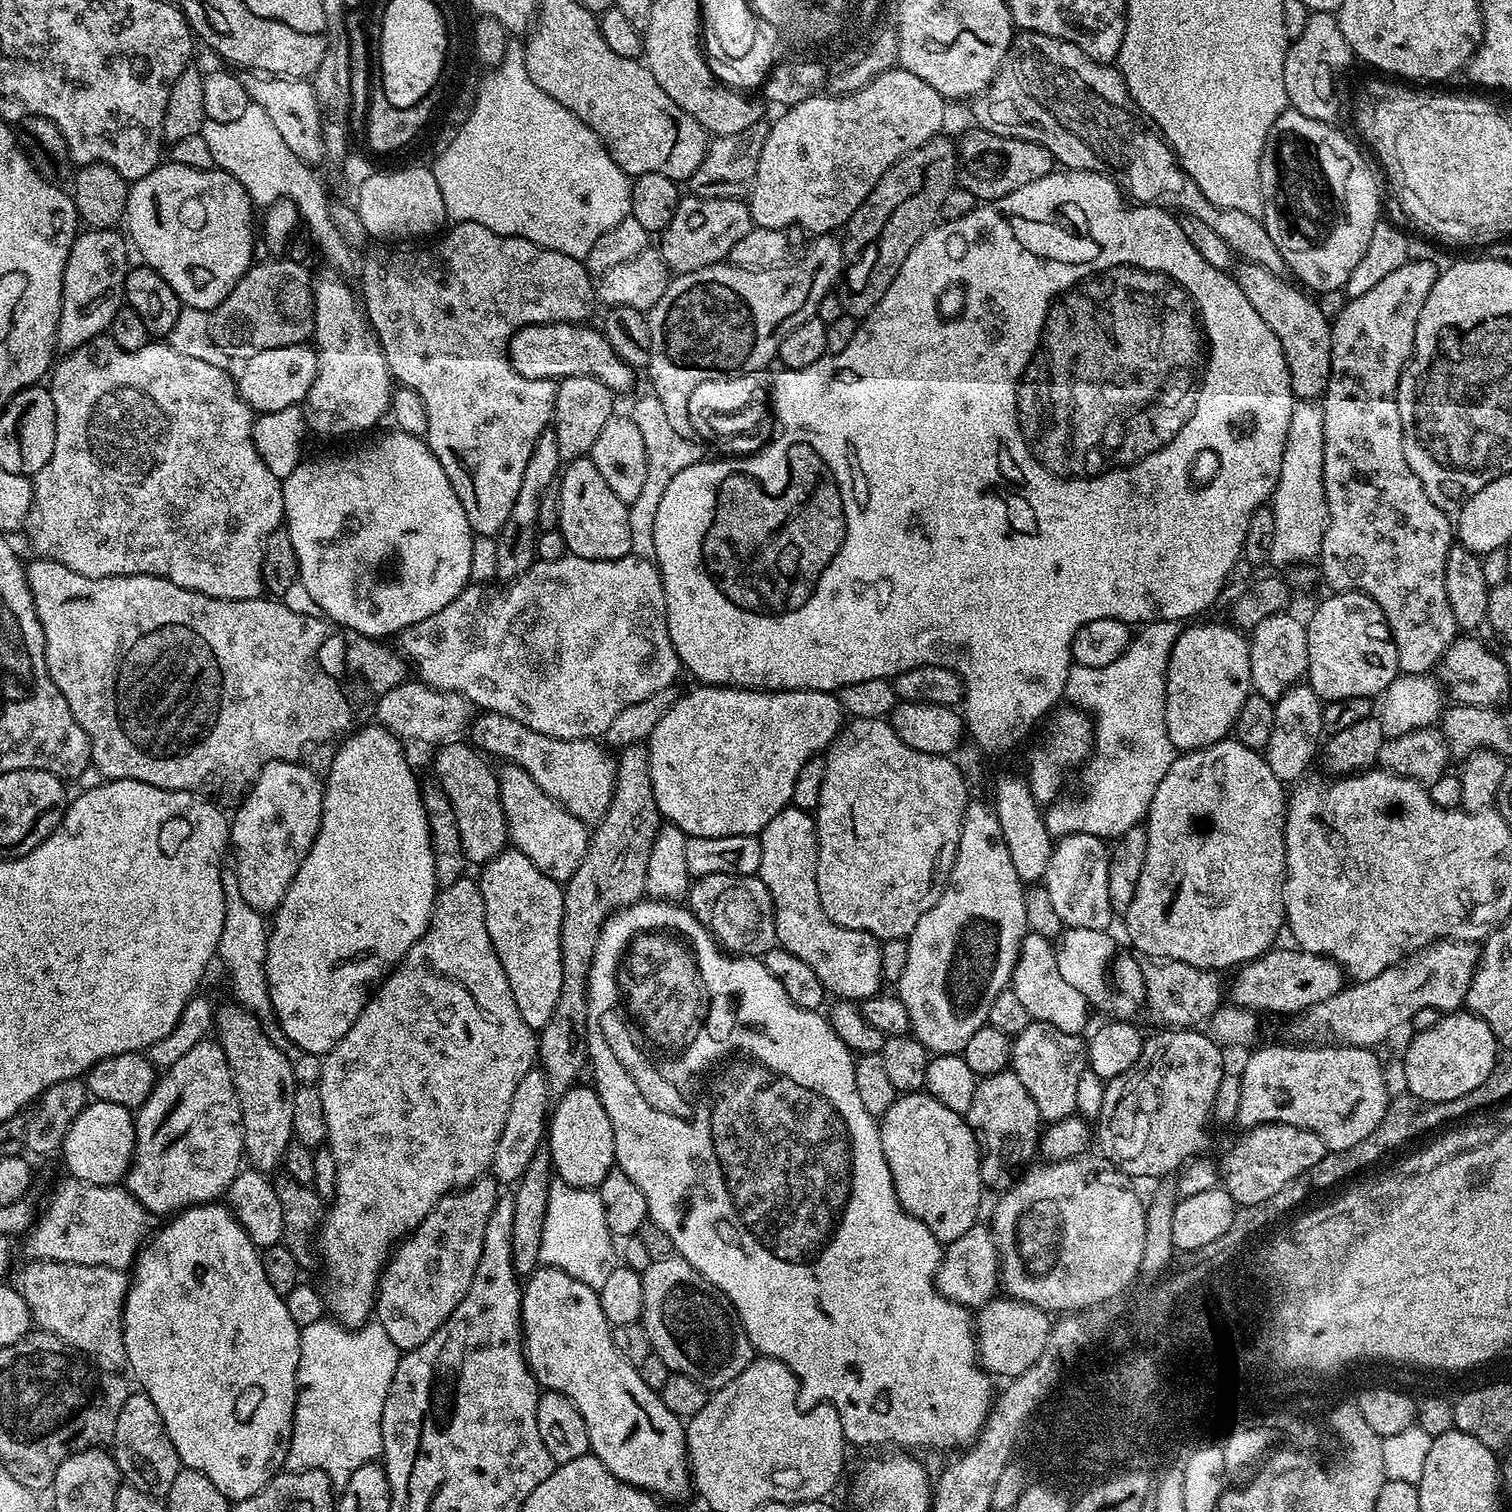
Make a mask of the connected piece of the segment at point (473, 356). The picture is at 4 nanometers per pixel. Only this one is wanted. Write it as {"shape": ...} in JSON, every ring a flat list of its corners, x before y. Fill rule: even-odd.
{"shape":[[461,220,451,226,453,228,449,227,439,237,441,240,437,244,430,245,429,248,396,248,393,252,370,253,364,260,364,269,360,272,360,284,364,287,362,304,368,313,372,329,376,331,376,337,380,339,380,345,386,354,388,369,393,377,403,387,413,388,426,406,428,449,432,451,434,458,438,458,442,470,446,470,446,478,450,478,450,486,454,486,454,494,458,502,462,502,462,510,466,510,466,518,470,522,473,533,477,537,492,538,500,533,506,518,510,518,510,510,514,510,514,502,522,486,522,474,526,474,526,464,530,462,530,454,534,454,534,442,538,442,538,438,553,423,556,410,557,381,535,380,518,374,518,370,514,370,508,357,508,344,512,341,512,335,517,328,525,328,527,324,587,321,589,319,587,316,592,312,592,300,594,304,594,280,581,261,570,258,566,254,558,254,558,250,543,248,526,238,494,234,494,230,486,230,486,226,478,222]]}

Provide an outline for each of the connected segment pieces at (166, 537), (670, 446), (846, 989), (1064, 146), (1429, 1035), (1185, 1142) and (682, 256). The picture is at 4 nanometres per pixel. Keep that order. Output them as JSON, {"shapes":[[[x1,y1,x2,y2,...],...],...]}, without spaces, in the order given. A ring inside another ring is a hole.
{"shapes":[[[111,335,96,336,90,342,86,342,82,346,78,346,73,352,67,353,63,357,64,361,57,363,50,372,50,391,52,401,54,402,54,414,56,415,56,433,54,434,54,454,50,454,50,462,46,462,46,466,42,466,42,470,37,472,32,480,32,508,28,511,26,521,26,529,28,528,28,540,32,543,32,548,36,551,37,557,53,560,62,566,66,566,70,570,74,570,83,576,90,578,106,578,107,576,161,576,170,582,174,582,178,586,182,586,186,590,194,590,206,594,210,598,218,598,219,600,258,600,265,595,264,575,262,574,262,554,264,553,263,539,268,533,275,528,281,527,285,523,284,518,284,486,281,477,275,476,270,470,270,466,266,466,266,462,262,462,262,458,256,449,256,443,252,440,252,425,254,423,254,411,240,396,237,388,237,381,231,376,227,376,224,368,214,366,210,362,202,362,199,358,189,358,187,354,178,354,178,350,174,350,166,342,150,342,146,346,142,346,142,350,137,352,127,352,119,348,112,341]],[[653,392,638,399,633,408,630,409,630,415,638,430,641,431,643,441,646,447,646,477,645,485,642,486,641,493,638,498,629,505,628,517,630,523,630,540,631,555,638,557,640,560,653,561,656,556,654,550,654,518,657,516,658,505,662,500,662,495,666,492,666,486,670,484,675,474,699,463,703,459,704,453,701,452,699,446,686,438,681,431,677,431,671,427,667,421,665,410,663,410,662,402,658,400]],[[795,806,783,808,758,834,762,846,760,880,770,890,776,915,776,942,802,958,832,995,844,1000,869,1000,882,987,881,941,869,932,838,926,822,910,814,875,816,863,816,821,811,811]],[[1017,31,1012,38,1012,45,1008,47,1006,58,1000,63,1000,71,996,73,991,84,971,101,972,112,976,115,976,120,981,129,995,136,1013,136,1014,138,1022,138,1029,140,1035,144,1040,144,1046,150,1050,150,1053,161,1060,160,1065,169,1079,170,1081,172,1097,172,1103,176,1108,176,1118,185,1120,191,1125,197,1136,201,1140,196,1157,196,1157,194,1170,194,1171,192,1183,192,1186,188,1186,177,1183,168,1180,166,1179,160,1176,159,1176,153,1168,141,1160,135,1160,129,1140,111,1140,107,1134,102,1134,98,1128,92,1126,82,1122,78,1119,67,1099,64,1094,62,1086,54,1082,54,1082,50,1078,50,1076,44,1071,44,1065,40,1060,40,1057,36,1047,36,1041,32,1025,32]],[[1457,1010,1441,1015,1439,1022,1430,1026,1430,1030,1417,1032,1411,1038,1413,1040,1404,1052,1404,1080,1408,1083,1406,1088,1409,1093,1430,1102,1450,1102,1451,1099,1461,1098,1464,1094,1477,1090,1498,1063,1496,1035,1490,1030,1488,1023,1471,1010]],[[1156,1030,1151,1037,1145,1039,1142,1046,1142,1054,1138,1058,1138,1062,1134,1062,1134,1066,1130,1066,1130,1070,1126,1070,1126,1074,1118,1074,1114,1079,1107,1081,1104,1085,1104,1097,1102,1098,1102,1110,1094,1124,1094,1140,1098,1145,1099,1151,1104,1159,1112,1161,1121,1172,1125,1172,1128,1176,1139,1178,1139,1176,1168,1176,1184,1167,1193,1158,1199,1157,1200,1152,1208,1144,1208,1122,1213,1119,1212,1103,1215,1095,1218,1093,1218,1084,1226,1073,1224,1067,1224,1056,1221,1045,1212,1039,1211,1035,1200,1033,1200,1030]],[[703,194,681,195,674,218,659,237,658,251,673,273,702,270,711,264,727,261,734,245,742,242,754,226,751,207,740,198,706,198]]]}

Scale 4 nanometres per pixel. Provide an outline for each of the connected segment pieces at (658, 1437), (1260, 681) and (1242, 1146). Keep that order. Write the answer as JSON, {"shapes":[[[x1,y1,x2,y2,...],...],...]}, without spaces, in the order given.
{"shapes":[[[541,1266,523,1285,520,1327,528,1369,535,1374,541,1389,561,1392,578,1406,578,1414,582,1414,586,1422,591,1455,598,1457,619,1480,643,1492,651,1492,665,1502,686,1499,694,1485,688,1463,685,1425,681,1417,666,1410,659,1395,642,1382,639,1367,618,1354,612,1341,613,1325,608,1323,606,1314,602,1314,599,1291,586,1286,586,1282,578,1282,578,1278,570,1278,570,1274,562,1270]],[[1292,614,1262,618,1262,622,1251,629,1248,653,1252,692,1273,702,1279,700,1286,690,1301,683,1308,674,1308,630,1305,621,1295,620]],[[1257,1124,1249,1128,1232,1144,1232,1149,1224,1156,1222,1164,1222,1184,1231,1194,1232,1200,1238,1205,1266,1202,1273,1194,1278,1194,1286,1182,1298,1178,1314,1162,1326,1155,1322,1138,1311,1132,1289,1124]]]}

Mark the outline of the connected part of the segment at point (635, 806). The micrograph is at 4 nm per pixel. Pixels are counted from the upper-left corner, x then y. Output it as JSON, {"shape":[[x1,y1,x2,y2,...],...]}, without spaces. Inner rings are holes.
{"shape":[[647,743,621,747,615,761,616,781,610,806,595,825,578,870,563,885,562,994,558,994,558,1006,554,1006,550,1022,538,1032,538,1064,548,1079,552,1098,566,1095,588,1064,588,975,600,927,612,913,629,908,645,895,646,866,654,838,662,827,650,778]]}

